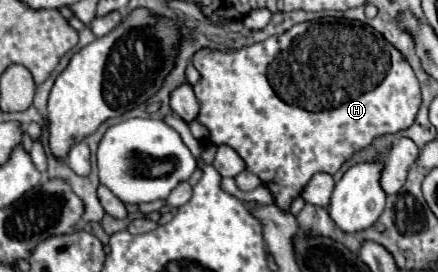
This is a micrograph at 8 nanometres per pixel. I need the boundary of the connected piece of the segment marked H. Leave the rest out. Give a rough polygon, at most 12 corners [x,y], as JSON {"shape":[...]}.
{"shape":[[323,18],[201,48],[197,122],[287,212],[421,106],[405,56]]}

